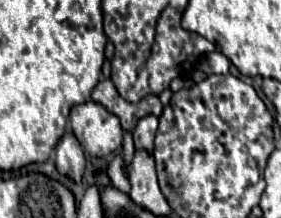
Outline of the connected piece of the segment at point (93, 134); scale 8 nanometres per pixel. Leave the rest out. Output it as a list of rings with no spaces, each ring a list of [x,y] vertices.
[[[94,101],[72,107],[70,125],[88,155],[106,157],[122,147],[122,127],[118,119]]]

